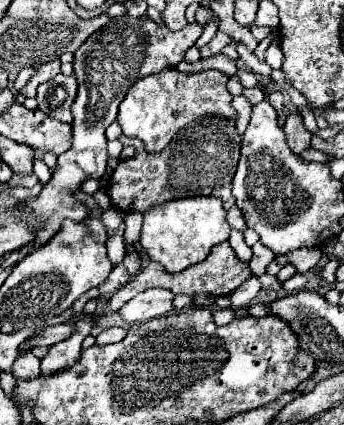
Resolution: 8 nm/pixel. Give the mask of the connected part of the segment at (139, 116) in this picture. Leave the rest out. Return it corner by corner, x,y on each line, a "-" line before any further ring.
165,69
137,81
125,95
119,105
117,123
123,129
123,135
137,137
145,143
149,153
165,149
179,129
189,121
205,115
219,115
229,121
235,121
235,109
231,107
231,95
225,87
229,77
221,71
203,71
203,73
181,73
177,69

